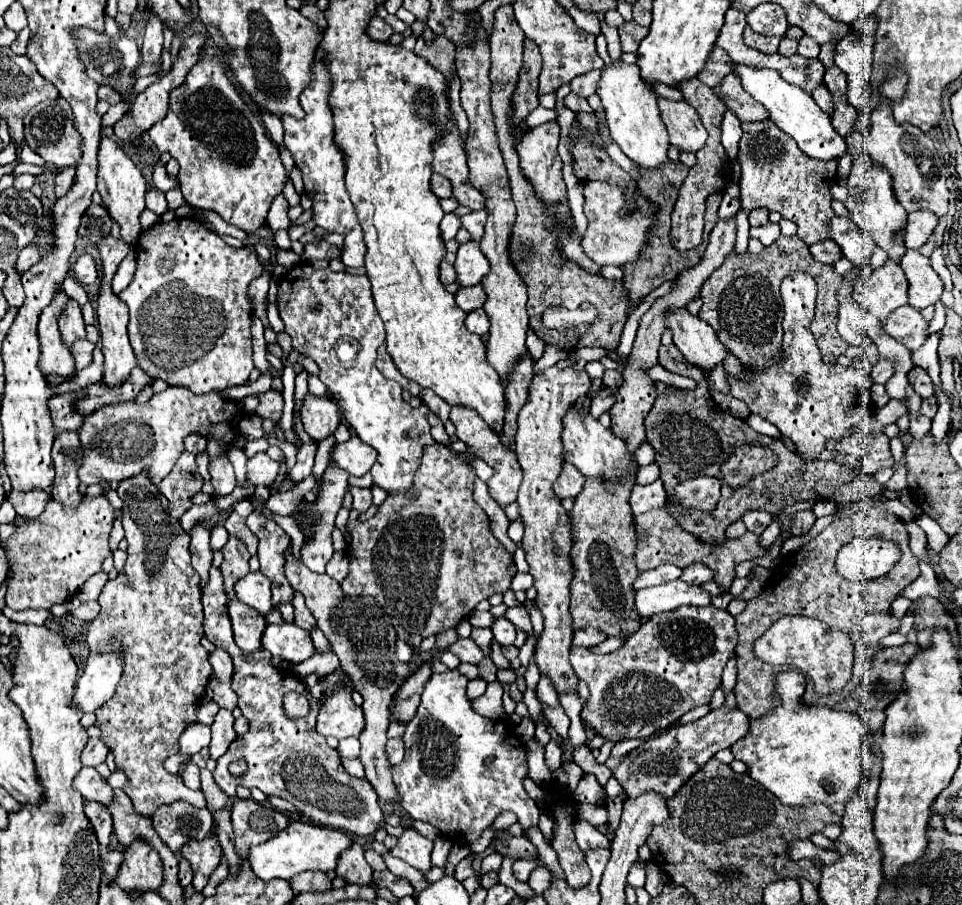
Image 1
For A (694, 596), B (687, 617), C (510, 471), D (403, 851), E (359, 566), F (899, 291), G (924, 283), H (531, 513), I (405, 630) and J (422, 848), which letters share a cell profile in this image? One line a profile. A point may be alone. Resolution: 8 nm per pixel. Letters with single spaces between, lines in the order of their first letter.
A
B
C
D J
E I
F
G
H

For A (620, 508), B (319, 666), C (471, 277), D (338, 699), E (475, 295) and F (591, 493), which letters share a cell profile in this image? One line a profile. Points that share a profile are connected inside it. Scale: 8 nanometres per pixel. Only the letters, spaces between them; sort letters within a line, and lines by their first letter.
A F
B
C
D
E

